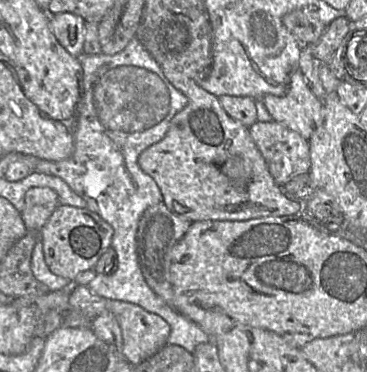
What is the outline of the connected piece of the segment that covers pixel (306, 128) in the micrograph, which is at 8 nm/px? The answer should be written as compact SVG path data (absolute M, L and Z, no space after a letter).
M299 69L292 72L287 92L283 96L261 98L272 120L283 124L309 140L323 122L323 103L309 89Z

